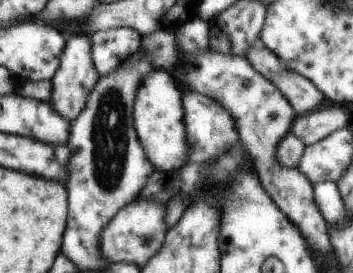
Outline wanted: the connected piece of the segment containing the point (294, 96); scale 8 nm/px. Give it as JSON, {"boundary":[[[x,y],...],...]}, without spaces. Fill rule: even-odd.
{"boundary":[[[259,39],[247,50],[246,58],[263,77],[266,77],[293,106],[297,115],[306,114],[311,109],[319,107],[324,95],[309,79],[301,74],[293,73],[274,54],[271,53]]]}

